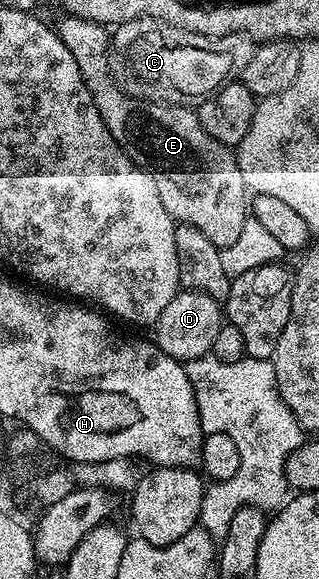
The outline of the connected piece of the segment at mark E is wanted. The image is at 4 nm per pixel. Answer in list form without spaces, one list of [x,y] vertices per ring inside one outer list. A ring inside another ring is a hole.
[[[62,16],[56,22],[56,29],[60,40],[72,52],[76,64],[80,68],[80,76],[84,76],[86,87],[90,89],[90,95],[94,97],[96,108],[116,144],[126,153],[135,164],[152,176],[156,189],[160,192],[160,201],[164,208],[174,218],[175,223],[183,226],[191,226],[204,232],[208,240],[218,247],[233,244],[248,217],[248,191],[244,184],[244,172],[238,167],[237,153],[231,147],[220,144],[208,132],[204,132],[204,124],[200,124],[197,113],[186,104],[171,104],[169,102],[150,102],[143,98],[134,97],[125,89],[114,87],[114,78],[110,75],[111,35],[107,27],[99,26],[96,22],[89,22],[83,18]]]

